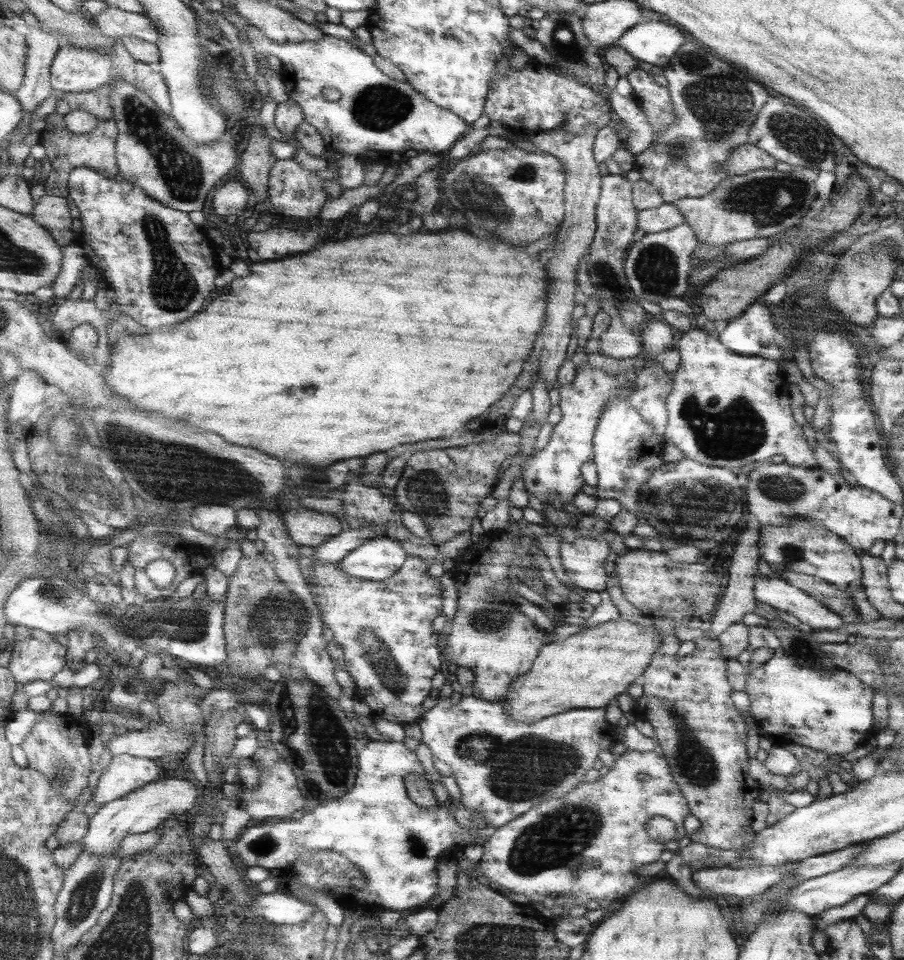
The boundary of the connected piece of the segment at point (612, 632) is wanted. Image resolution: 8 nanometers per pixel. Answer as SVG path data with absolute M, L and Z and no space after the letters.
M615 620L592 627L585 626L563 640L545 643L539 649L531 668L509 683L507 695L499 700L503 704L503 714L507 714L507 718L511 718L513 722L531 723L565 710L604 708L610 700L627 691L627 686L634 681L633 678L641 676L651 660L651 655L659 647L657 633L658 630L651 632L627 620Z

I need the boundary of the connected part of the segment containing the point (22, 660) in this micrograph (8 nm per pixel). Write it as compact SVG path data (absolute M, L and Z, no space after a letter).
M33 637L16 642L9 670L19 685L37 680L52 681L67 666L68 648L56 641L44 642Z

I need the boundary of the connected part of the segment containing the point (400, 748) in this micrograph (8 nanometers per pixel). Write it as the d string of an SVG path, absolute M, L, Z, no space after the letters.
M376 715L372 717L372 721L374 722L377 730L381 732L382 735L387 736L389 740L362 740L357 762L358 772L356 776L356 783L353 788L340 799L327 802L327 804L321 804L319 808L315 809L315 812L305 812L305 815L302 818L299 818L299 820L288 819L280 820L279 822L260 823L259 825L251 824L248 830L243 832L243 835L231 845L232 850L242 867L262 866L271 873L277 873L277 871L280 871L289 865L293 865L293 862L303 856L306 856L307 854L321 852L321 850L331 850L332 852L343 854L346 858L349 858L351 862L355 863L355 865L360 868L363 875L368 879L368 886L359 895L357 895L357 899L359 899L361 903L375 903L377 906L383 906L383 908L388 910L398 910L399 912L400 910L409 910L409 908L424 908L427 902L429 902L435 894L438 894L437 884L439 884L439 872L437 872L437 866L439 866L439 862L441 862L441 860L447 858L449 854L460 853L467 846L473 844L483 844L483 842L485 842L485 839L484 841L477 842L471 829L466 830L465 828L461 828L461 826L459 826L459 814L455 814L455 806L452 804L453 801L446 800L443 802L442 806L439 805L435 810L422 810L422 808L415 803L414 799L410 797L407 790L407 775L425 774L425 771L423 770L423 762L419 761L419 754L415 754L415 750L411 749L411 746L407 746L407 742L405 742L405 728L403 728L403 724L391 722Z

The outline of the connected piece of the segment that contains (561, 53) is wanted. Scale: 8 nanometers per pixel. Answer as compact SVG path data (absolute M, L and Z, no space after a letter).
M545 13L534 26L533 39L541 43L553 57L551 69L563 76L575 79L581 85L587 85L591 91L598 92L604 87L603 76L605 76L606 67L600 56L599 48L587 42L581 30L579 17L575 13Z

